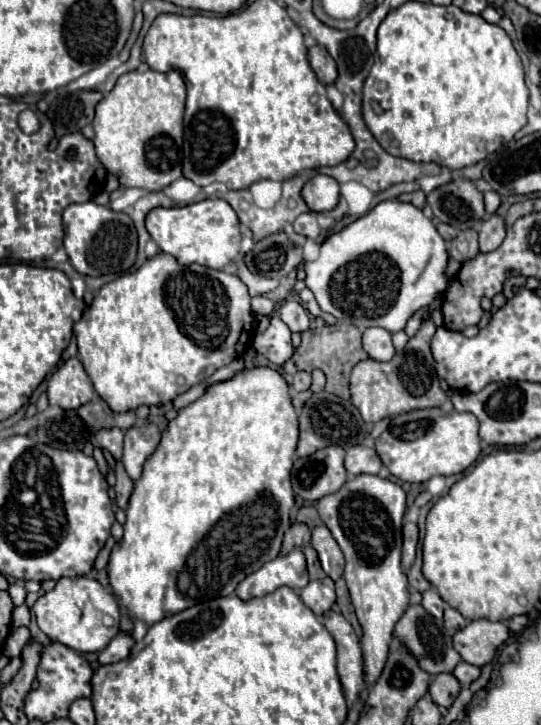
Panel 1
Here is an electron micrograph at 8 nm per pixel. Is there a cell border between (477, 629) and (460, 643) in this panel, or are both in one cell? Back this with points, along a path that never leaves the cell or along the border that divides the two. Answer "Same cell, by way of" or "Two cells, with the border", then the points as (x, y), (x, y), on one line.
Same cell, by way of (468, 636)

